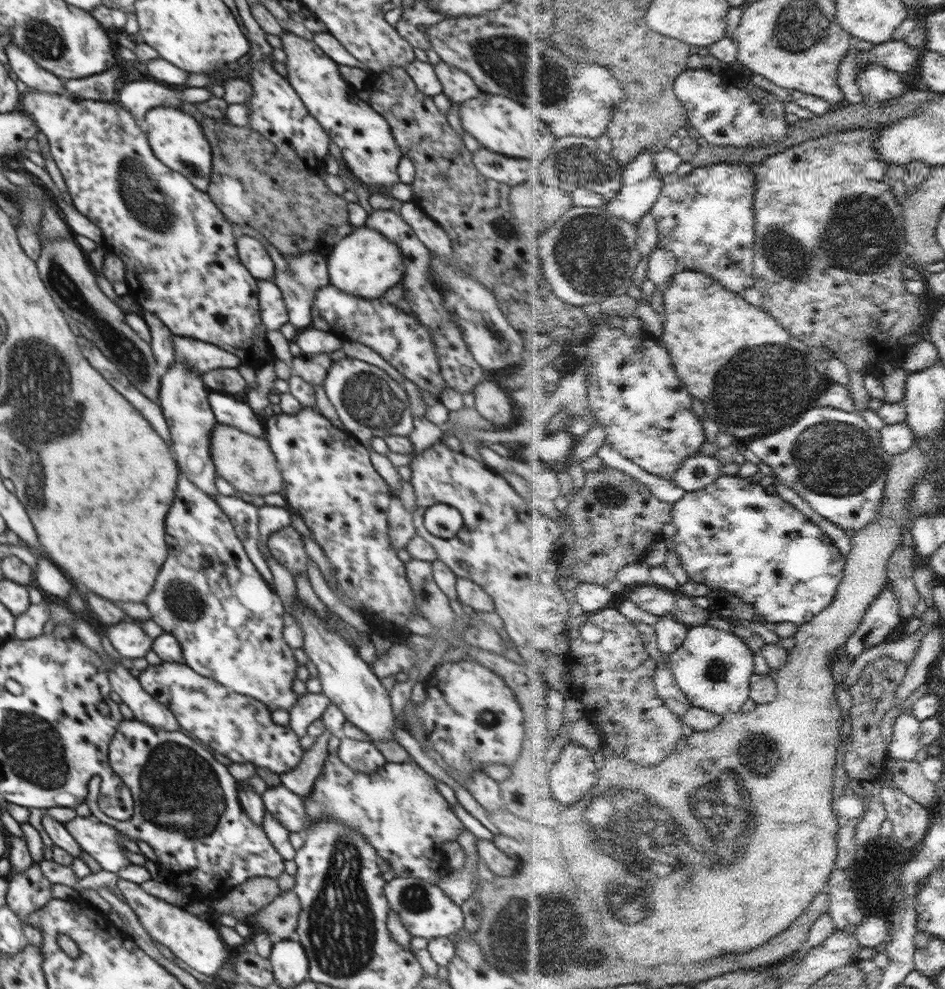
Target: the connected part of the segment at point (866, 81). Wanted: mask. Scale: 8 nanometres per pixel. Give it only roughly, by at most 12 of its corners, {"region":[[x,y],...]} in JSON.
{"region":[[872,63],[859,72],[867,104],[878,106],[904,94],[898,71]]}

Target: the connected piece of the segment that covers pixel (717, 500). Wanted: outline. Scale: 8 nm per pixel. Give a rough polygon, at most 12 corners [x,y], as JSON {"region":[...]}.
{"region":[[723,475],[674,505],[691,578],[814,620],[847,555],[808,514]]}

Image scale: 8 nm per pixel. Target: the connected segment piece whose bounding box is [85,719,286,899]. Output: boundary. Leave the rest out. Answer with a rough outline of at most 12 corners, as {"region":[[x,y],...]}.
{"region":[[124,719],[110,768],[171,884],[224,897],[286,877],[238,782],[198,740]]}

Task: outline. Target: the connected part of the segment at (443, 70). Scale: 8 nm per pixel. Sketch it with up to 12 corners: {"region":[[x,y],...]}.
{"region":[[442,61],[433,69],[452,103],[480,94],[463,70]]}

